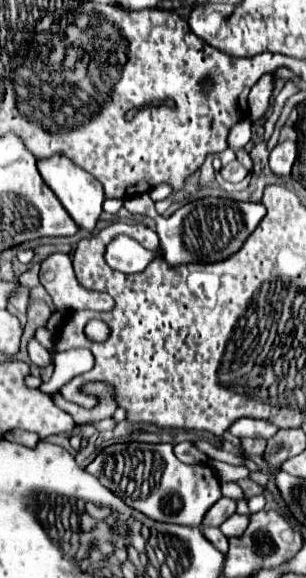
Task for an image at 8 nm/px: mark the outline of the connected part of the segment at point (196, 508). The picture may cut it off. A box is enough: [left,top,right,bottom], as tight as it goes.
[86,443,222,527]

